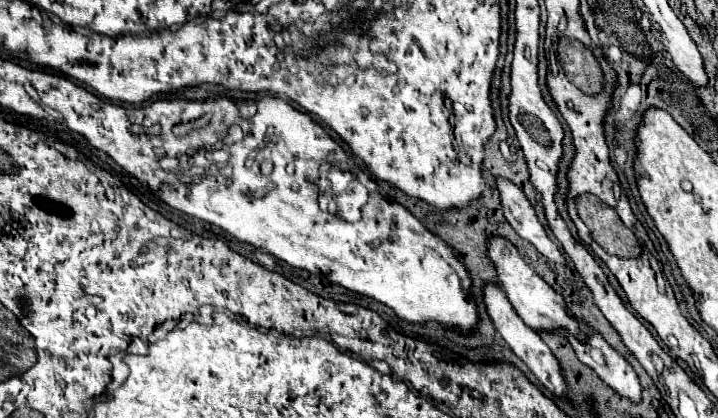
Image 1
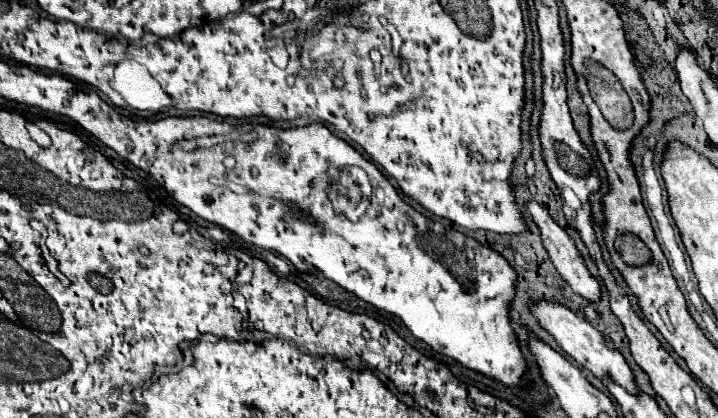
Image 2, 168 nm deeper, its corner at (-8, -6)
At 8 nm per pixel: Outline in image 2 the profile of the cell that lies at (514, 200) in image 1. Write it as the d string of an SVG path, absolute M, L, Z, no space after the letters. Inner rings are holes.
M528 202L526 210L532 216L532 222L540 228L542 234L542 246L546 248L548 256L552 258L558 274L570 284L570 288L584 296L590 302L600 300L600 286L598 282L590 276L578 248L570 240L570 236L550 218L550 214L538 204L538 202Z

